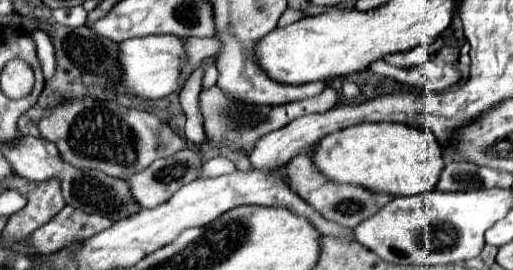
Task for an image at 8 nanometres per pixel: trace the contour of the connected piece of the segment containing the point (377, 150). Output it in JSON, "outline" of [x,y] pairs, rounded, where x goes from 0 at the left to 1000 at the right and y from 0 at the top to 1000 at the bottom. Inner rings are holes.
{"outline":[[[710,452],[690,474],[647,489],[624,519],[608,593],[616,622],[647,674],[698,681],[729,711],[756,711],[772,726],[846,704],[865,622],[862,548],[850,533],[842,481],[756,452]]]}

